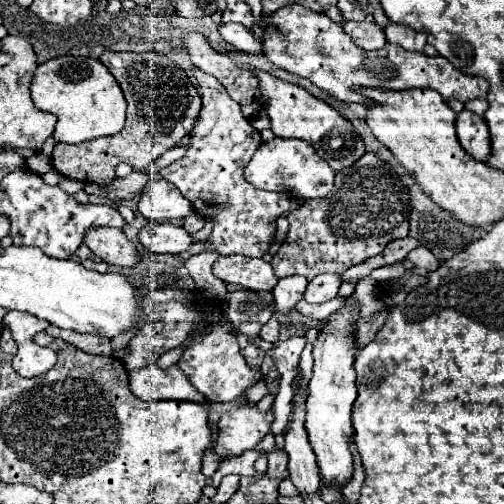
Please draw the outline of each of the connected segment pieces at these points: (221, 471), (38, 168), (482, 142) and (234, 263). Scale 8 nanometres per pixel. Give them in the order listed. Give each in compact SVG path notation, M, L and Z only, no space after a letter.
M246 450L241 456L231 456L222 460L211 477L211 485L217 488L223 477L228 474L237 474L240 476L259 477L264 475L254 468L254 463L259 458L260 451Z
M36 153L36 155L28 157L28 159L26 159L26 167L28 167L28 169L32 169L34 173L38 173L38 175L44 175L46 171L50 171L50 169L52 169L52 165L50 165L48 157L46 157L46 155L42 155L42 153Z
M464 109L456 115L456 135L460 145L478 161L486 161L490 153L490 133L484 117Z
M244 255L220 257L214 263L212 273L224 283L234 283L254 291L272 291L272 287L278 283L268 261L252 259Z

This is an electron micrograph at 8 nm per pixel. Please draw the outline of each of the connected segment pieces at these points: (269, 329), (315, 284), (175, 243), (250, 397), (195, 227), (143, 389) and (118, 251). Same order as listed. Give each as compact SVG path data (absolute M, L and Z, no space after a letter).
M272 317L260 331L260 337L268 343L276 343L278 341L278 335L280 335L280 321L278 317Z
M324 273L320 277L314 277L308 287L306 287L306 293L304 293L304 299L308 303L316 301L316 303L324 303L324 301L330 301L338 295L338 289L342 285L342 275L336 275L336 273Z
M150 221L140 229L138 239L152 253L182 253L192 245L192 237L180 225Z
M258 381L258 385L252 385L252 389L248 389L248 393L244 393L244 401L248 405L256 405L266 393L268 393L266 383L264 381Z
M190 213L190 215L184 217L184 221L182 221L182 227L184 227L188 233L200 231L202 225L204 225L204 219L202 219L198 213Z
M154 361L148 365L128 371L130 389L136 397L144 401L162 401L162 399L178 399L178 401L196 401L208 405L202 393L192 389L192 383L176 365L168 369L160 369Z
M98 227L84 235L84 245L102 261L118 267L134 267L140 263L136 245L124 235L122 229Z

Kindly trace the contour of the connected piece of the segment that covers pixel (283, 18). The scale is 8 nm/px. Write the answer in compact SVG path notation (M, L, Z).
M290 5L274 11L270 17L262 17L258 23L264 29L262 49L270 63L300 77L310 79L316 87L328 91L332 97L344 103L368 103L358 87L380 87L380 89L414 89L430 87L436 89L444 99L460 97L460 101L486 99L488 81L484 77L466 75L456 69L448 59L436 55L426 57L424 53L406 51L400 45L386 43L380 51L364 51L352 43L344 33L342 23L332 21L324 13L312 13L302 5Z

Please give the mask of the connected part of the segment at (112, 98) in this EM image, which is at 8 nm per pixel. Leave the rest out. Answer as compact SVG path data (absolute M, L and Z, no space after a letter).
M64 55L40 63L30 83L30 93L40 111L58 117L52 137L60 143L82 143L104 135L116 135L124 127L126 101L122 89L98 59Z

